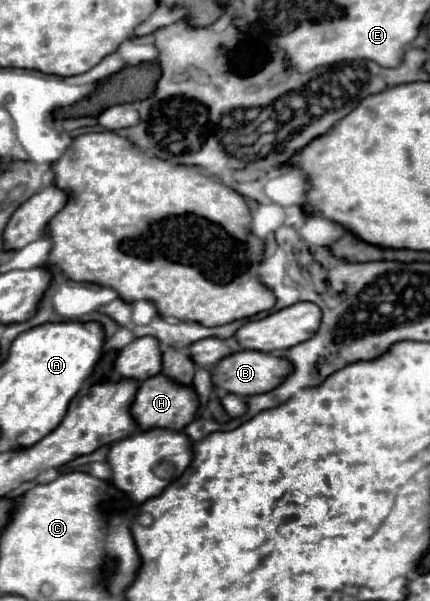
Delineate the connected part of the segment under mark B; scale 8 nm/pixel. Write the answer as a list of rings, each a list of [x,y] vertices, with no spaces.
[[[239,350],[235,354],[225,356],[217,364],[217,368],[213,370],[213,384],[217,388],[231,392],[231,394],[255,396],[255,394],[263,394],[263,392],[277,388],[291,372],[293,372],[293,366],[287,358],[267,354],[267,352],[259,352],[259,350]]]

